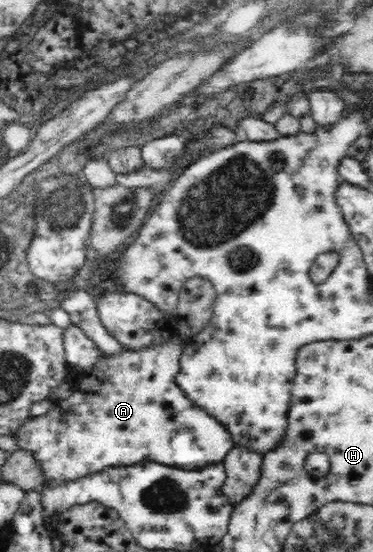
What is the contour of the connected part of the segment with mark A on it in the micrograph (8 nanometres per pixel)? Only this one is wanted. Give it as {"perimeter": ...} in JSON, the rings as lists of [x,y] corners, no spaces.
{"perimeter":[[[172,341],[167,345],[130,350],[116,356],[105,354],[99,367],[94,364],[94,370],[78,370],[79,377],[72,382],[71,395],[58,400],[58,404],[46,414],[28,419],[16,432],[21,448],[35,452],[47,480],[80,478],[106,466],[134,464],[140,460],[154,460],[172,466],[176,464],[182,468],[202,468],[219,463],[234,442],[219,421],[196,408],[175,384],[178,356],[183,346]]]}

